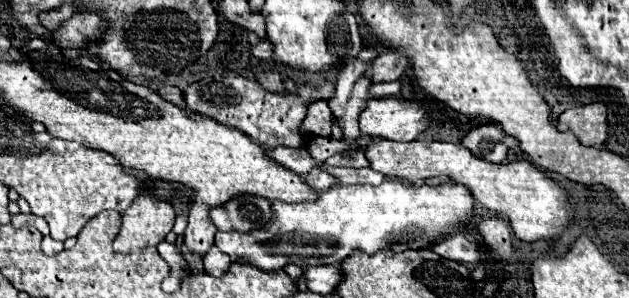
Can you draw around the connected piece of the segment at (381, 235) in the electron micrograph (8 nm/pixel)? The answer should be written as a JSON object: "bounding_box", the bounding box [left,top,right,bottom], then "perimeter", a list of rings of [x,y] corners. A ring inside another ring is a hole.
{"bounding_box":[216,179,474,271],"perimeter":[[[386,179],[382,185],[338,185],[330,191],[318,193],[316,201],[302,201],[302,203],[284,203],[272,201],[272,213],[276,219],[276,229],[288,231],[286,237],[274,239],[256,239],[254,233],[240,233],[240,231],[218,231],[216,233],[216,247],[226,253],[232,261],[242,261],[258,267],[260,271],[278,271],[284,269],[288,263],[294,263],[302,269],[310,265],[338,265],[344,257],[348,257],[354,249],[362,249],[364,253],[372,255],[382,249],[390,251],[406,251],[406,249],[424,249],[430,243],[444,237],[450,229],[468,225],[474,215],[474,199],[464,185],[446,183],[438,187],[430,185],[408,185],[400,179]],[[290,223],[296,223],[296,229],[290,235]]]}

